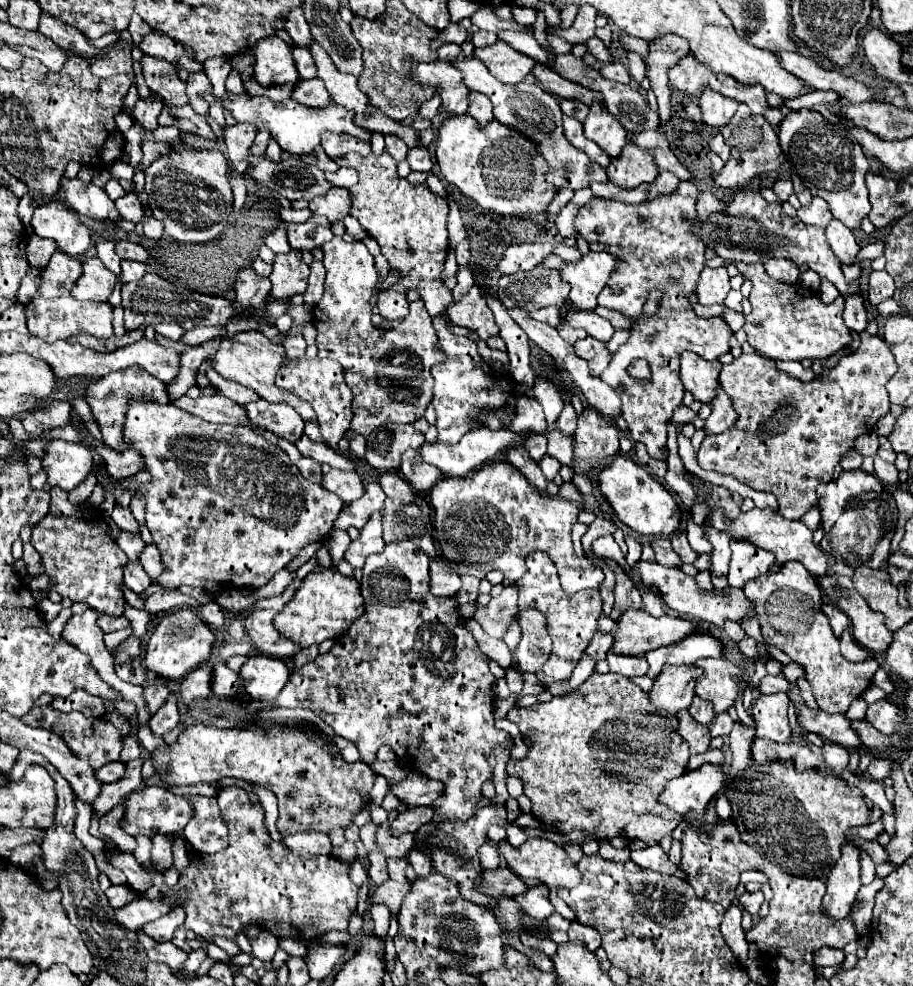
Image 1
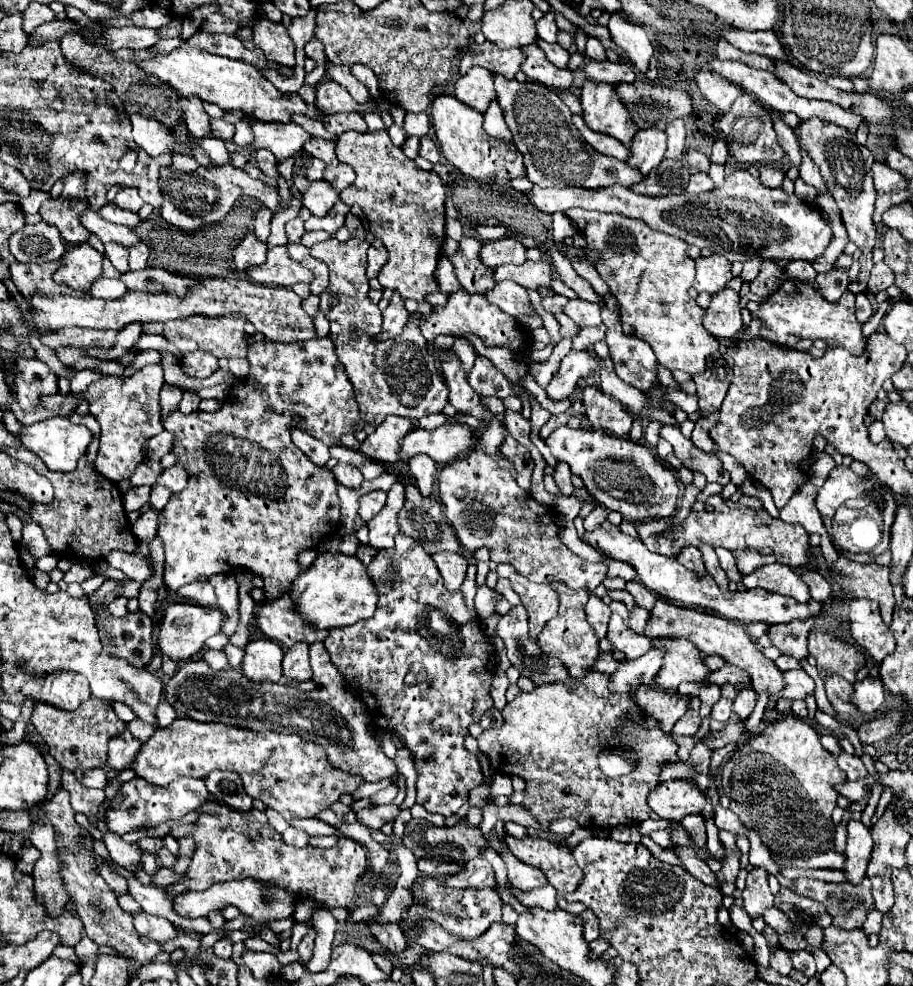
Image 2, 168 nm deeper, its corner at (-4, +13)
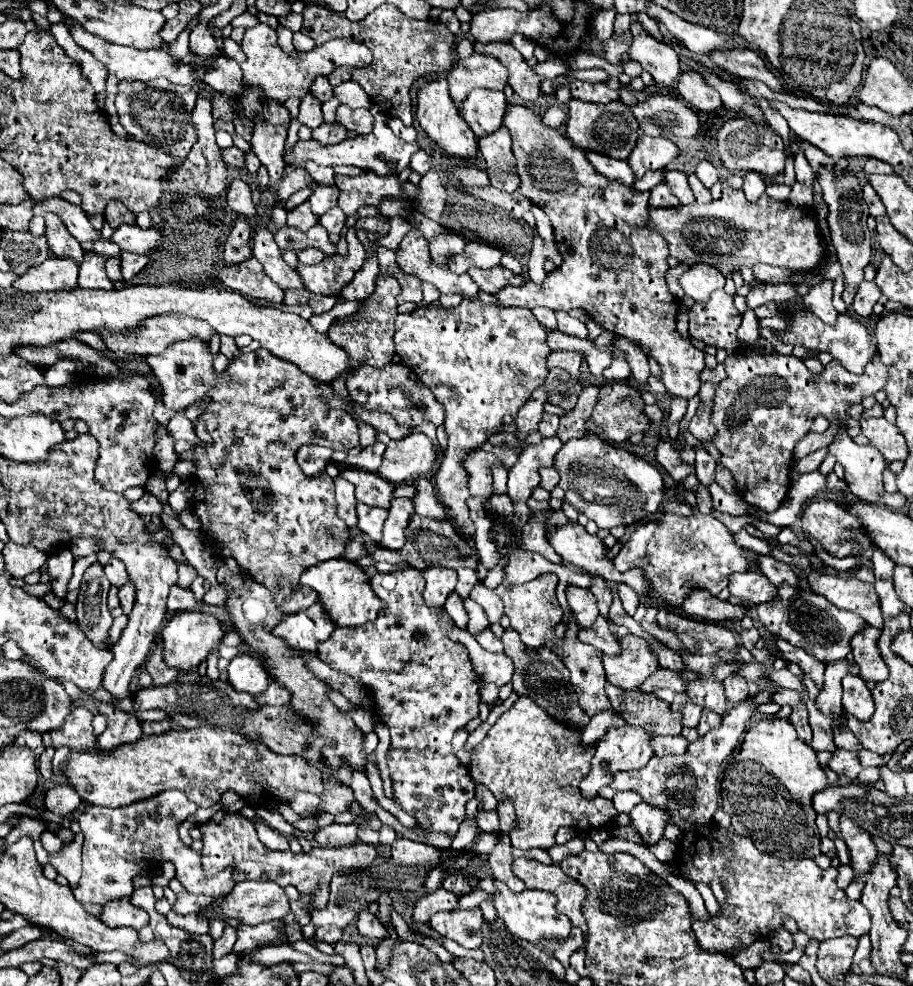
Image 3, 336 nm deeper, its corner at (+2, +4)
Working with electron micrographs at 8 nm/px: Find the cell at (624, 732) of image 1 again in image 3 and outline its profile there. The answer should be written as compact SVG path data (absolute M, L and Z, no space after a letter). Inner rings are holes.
M519 696L513 706L503 712L497 722L489 728L483 742L473 750L471 762L469 762L469 774L475 780L475 784L487 786L497 802L503 802L505 798L513 802L515 814L517 814L517 830L511 832L511 842L515 848L529 850L529 848L551 848L555 844L555 832L561 826L575 828L577 832L593 832L597 828L613 826L613 818L617 816L617 810L611 800L605 798L593 798L585 800L579 792L579 782L587 774L587 766L593 758L593 750L583 750L581 744L581 732L569 730L557 720L553 720L545 710L541 710L531 698Z

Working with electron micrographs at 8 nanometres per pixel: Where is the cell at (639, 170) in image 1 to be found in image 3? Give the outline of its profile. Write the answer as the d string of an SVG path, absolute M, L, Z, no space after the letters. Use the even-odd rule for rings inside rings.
M641 136L637 146L633 148L629 156L629 166L637 178L643 178L647 170L659 170L665 168L675 156L679 156L677 144L673 144L669 138L651 138L651 136Z

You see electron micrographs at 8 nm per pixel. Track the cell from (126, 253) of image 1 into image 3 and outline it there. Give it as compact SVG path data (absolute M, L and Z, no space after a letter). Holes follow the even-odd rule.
M47 198L47 200L41 200L41 202L35 202L35 208L33 208L33 214L35 216L43 216L45 212L57 212L61 222L65 224L65 228L69 230L69 234L77 240L77 242L85 242L85 240L99 240L101 238L101 232L97 232L87 216L83 214L83 210L79 206L73 206L69 204L67 200L63 198Z

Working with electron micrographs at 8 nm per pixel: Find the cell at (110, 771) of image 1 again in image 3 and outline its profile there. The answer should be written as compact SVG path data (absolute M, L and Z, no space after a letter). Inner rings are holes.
M67 784L49 788L45 792L45 798L43 798L43 808L53 812L53 814L57 814L57 816L71 814L79 804L81 804L79 794L71 786L67 786Z

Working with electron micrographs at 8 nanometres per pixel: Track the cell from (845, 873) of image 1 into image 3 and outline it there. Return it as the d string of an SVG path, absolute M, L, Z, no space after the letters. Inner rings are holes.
M841 818L841 834L845 844L851 850L853 870L857 874L867 874L871 870L873 858L877 858L877 846L873 844L873 836L867 830L861 830L853 820Z

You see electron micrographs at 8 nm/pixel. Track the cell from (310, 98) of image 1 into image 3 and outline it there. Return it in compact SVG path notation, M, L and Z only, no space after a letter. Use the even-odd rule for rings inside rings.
M339 106L337 122L355 134L369 134L373 130L373 116L369 110L351 110L347 106Z

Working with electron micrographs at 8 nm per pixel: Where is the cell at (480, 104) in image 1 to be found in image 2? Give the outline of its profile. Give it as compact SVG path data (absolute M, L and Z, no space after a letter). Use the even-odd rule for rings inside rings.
M491 101L491 105L487 107L487 113L483 113L483 129L495 139L511 141L511 131L507 129L507 123L503 119L503 111L497 101Z

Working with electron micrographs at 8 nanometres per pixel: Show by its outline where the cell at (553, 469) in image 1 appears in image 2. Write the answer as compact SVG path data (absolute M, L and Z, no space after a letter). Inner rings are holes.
M567 425L555 429L545 443L555 459L569 463L571 471L585 481L587 491L605 509L619 511L627 521L665 519L675 513L679 495L677 477L669 467L661 465L645 445L605 435L603 431L571 429Z

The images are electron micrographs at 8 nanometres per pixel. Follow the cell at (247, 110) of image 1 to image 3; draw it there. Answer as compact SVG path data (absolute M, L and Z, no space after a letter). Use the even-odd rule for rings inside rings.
M73 20L73 30L71 30L73 40L87 52L91 52L97 60L101 60L107 68L109 74L115 74L119 80L141 80L141 82L149 82L153 78L167 78L173 84L201 84L195 76L193 76L193 68L191 66L183 66L177 60L173 60L165 50L133 50L129 46L119 46L119 44L111 44L105 42L93 34L89 34L79 22Z

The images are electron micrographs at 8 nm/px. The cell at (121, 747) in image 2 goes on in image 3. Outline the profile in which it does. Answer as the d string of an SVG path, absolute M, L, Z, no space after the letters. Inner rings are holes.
M99 700L95 702L95 708L109 722L105 732L97 740L97 746L101 746L101 750L113 750L121 744L133 744L141 738L141 722L135 712L127 714L127 712L115 710L113 706L103 704Z

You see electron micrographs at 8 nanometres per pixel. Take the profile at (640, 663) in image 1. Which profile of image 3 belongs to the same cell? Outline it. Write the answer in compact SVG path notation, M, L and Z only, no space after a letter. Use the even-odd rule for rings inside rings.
M599 616L589 628L583 628L579 626L579 632L577 632L577 638L585 644L591 644L595 646L597 650L601 650L603 654L607 656L617 656L621 652L615 636L607 630L607 622Z

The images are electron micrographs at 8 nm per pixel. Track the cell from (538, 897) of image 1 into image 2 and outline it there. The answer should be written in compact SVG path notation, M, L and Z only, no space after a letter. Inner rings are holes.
M509 849L501 851L501 857L507 865L507 873L509 873L509 881L513 887L521 889L521 891L531 891L531 889L539 889L545 887L549 881L547 877L543 877L541 869L535 869L533 865L523 865L523 861L515 859Z

